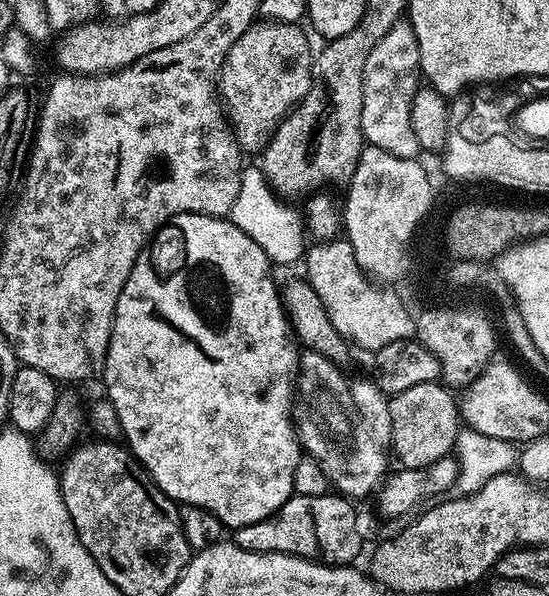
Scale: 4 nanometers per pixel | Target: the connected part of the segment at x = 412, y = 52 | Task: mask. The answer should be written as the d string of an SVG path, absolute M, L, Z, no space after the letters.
M403 20L388 28L380 44L368 52L368 60L364 63L364 104L362 105L362 136L369 145L384 148L384 152L392 152L392 156L401 158L418 158L420 151L416 132L412 132L412 96L420 88L422 65L420 64L420 44L416 40L416 32L409 21Z

